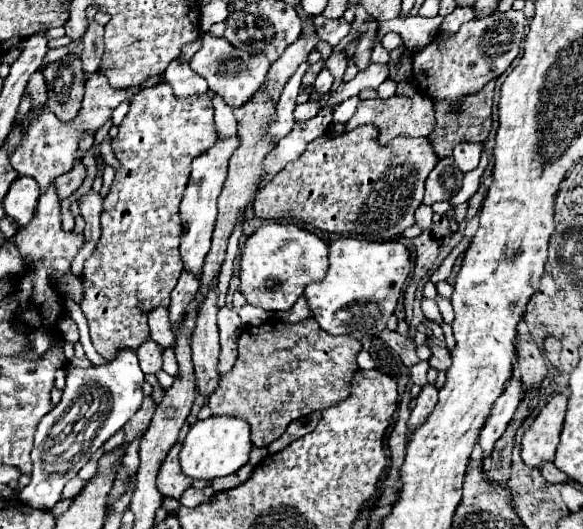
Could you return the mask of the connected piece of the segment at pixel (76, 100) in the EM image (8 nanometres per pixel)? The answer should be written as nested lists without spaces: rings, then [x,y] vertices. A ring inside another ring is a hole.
[[[69,53],[61,61],[49,65],[43,69],[43,77],[47,81],[47,107],[63,121],[69,123],[77,117],[83,101],[83,69],[79,67],[79,57],[75,53]]]

